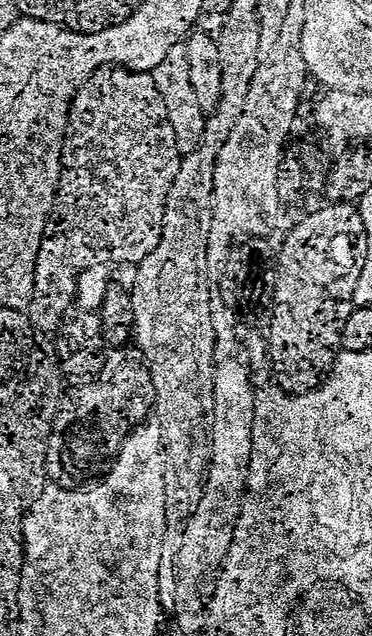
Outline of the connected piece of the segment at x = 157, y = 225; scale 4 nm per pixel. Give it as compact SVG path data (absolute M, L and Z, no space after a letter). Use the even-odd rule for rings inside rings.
M121 66L101 68L96 74L92 74L92 78L88 78L88 82L78 91L74 99L74 105L70 111L70 125L66 127L66 143L62 158L62 177L60 178L60 187L58 187L58 198L52 213L58 218L58 228L53 228L49 223L46 225L46 232L58 232L58 236L66 236L66 232L70 232L70 236L106 236L106 240L110 240L110 236L122 236L119 261L141 262L144 258L148 258L148 254L152 254L152 250L156 246L160 246L168 198L172 189L179 183L178 175L183 159L182 151L178 148L176 130L172 126L168 114L168 106L156 86L153 75L148 72L132 72Z

